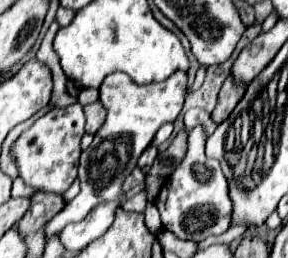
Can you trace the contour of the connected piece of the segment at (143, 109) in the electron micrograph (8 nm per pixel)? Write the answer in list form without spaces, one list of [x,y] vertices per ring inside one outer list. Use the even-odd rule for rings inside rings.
[[[175,71],[175,75],[171,75],[169,79],[149,85],[135,85],[127,75],[111,73],[101,83],[99,91],[99,101],[103,103],[107,117],[103,127],[99,127],[99,131],[95,133],[93,143],[81,153],[81,193],[47,223],[45,239],[51,239],[51,235],[57,235],[69,223],[79,223],[99,203],[115,201],[125,195],[123,181],[137,167],[137,159],[141,157],[141,153],[151,145],[159,127],[167,121],[175,121],[175,117],[181,113],[187,95],[187,73]]]

